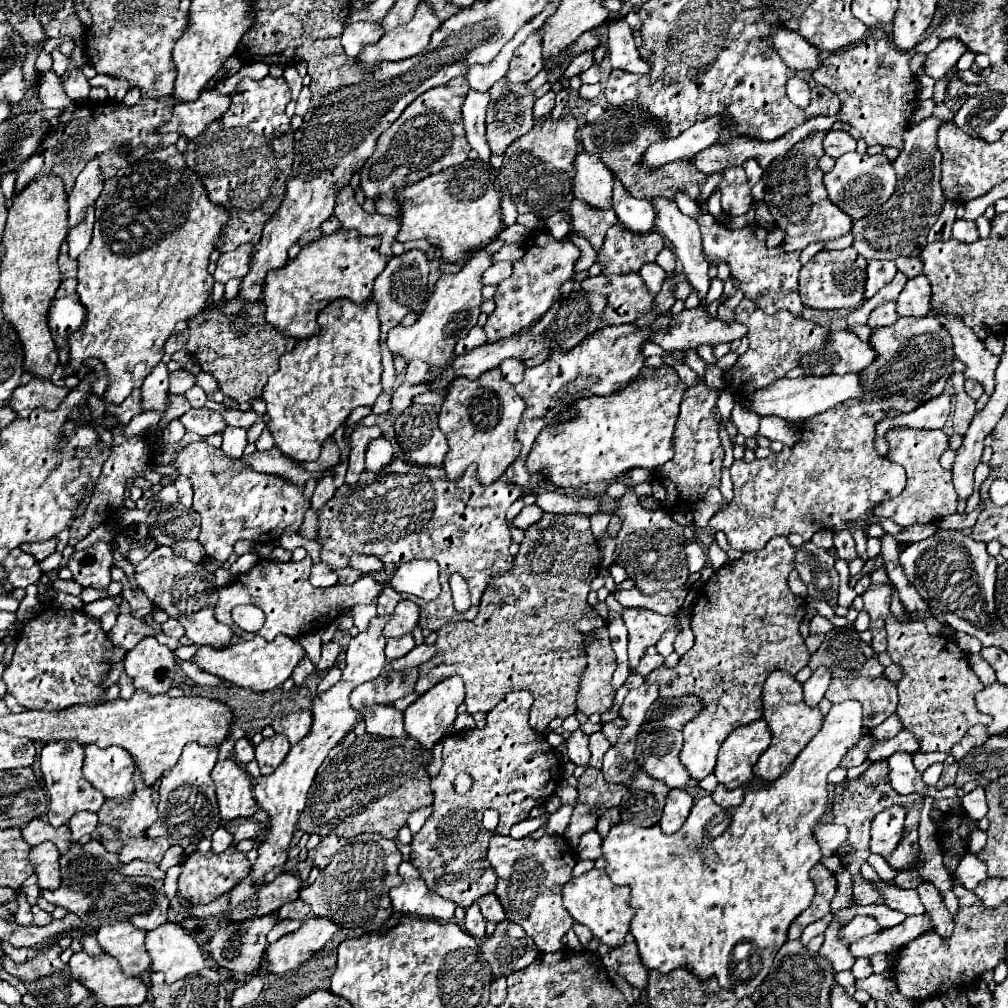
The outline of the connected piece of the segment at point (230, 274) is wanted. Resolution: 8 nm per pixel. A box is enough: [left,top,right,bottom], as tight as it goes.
[214,250,252,284]

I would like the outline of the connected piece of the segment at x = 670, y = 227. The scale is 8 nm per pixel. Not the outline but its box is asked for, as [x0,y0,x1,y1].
[652,198,710,302]

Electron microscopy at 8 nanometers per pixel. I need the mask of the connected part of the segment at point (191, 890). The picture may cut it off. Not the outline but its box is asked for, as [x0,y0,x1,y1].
[178,844,250,906]

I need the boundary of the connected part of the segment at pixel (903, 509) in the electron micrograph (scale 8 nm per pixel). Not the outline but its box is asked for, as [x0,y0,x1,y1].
[874,428,956,526]

